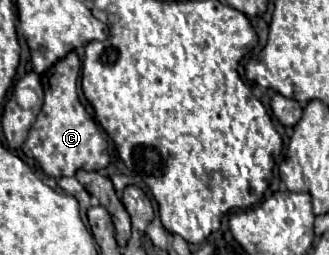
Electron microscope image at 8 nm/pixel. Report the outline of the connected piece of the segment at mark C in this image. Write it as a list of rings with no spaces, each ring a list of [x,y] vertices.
[[[75,52],[55,62],[45,74],[41,74],[41,86],[45,90],[43,108],[31,126],[29,138],[23,144],[23,152],[39,162],[43,172],[53,178],[75,176],[79,168],[87,172],[101,170],[109,164],[109,146],[97,124],[91,120],[83,104],[79,102],[77,79],[80,76],[81,61]]]

